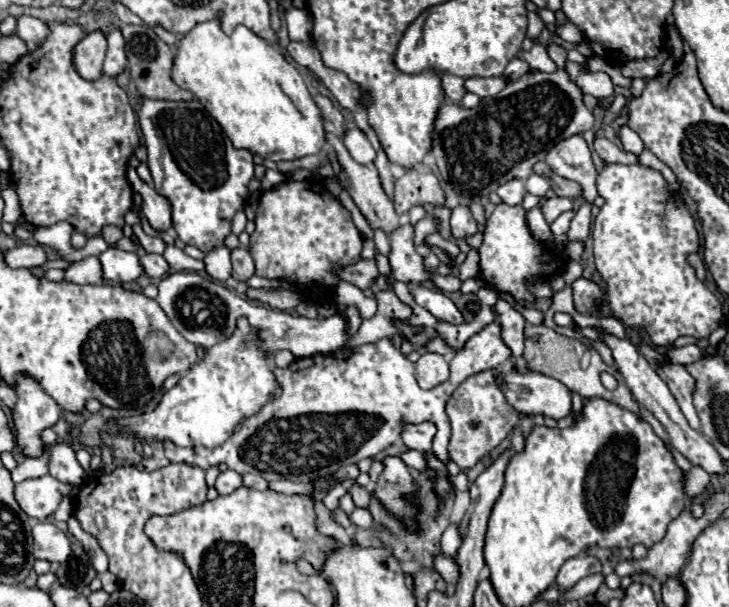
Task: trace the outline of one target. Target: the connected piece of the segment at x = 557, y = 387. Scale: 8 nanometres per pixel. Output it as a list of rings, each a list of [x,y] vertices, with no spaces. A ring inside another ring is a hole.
[[[516,367],[514,369],[508,369],[508,371],[500,371],[496,381],[500,383],[500,389],[502,391],[510,391],[510,405],[522,413],[522,415],[546,415],[546,417],[554,417],[554,419],[562,419],[570,413],[570,391],[566,385],[562,385],[560,381],[556,381],[554,377],[548,377],[544,373],[538,373],[538,371],[532,371],[532,369],[526,369],[526,371],[518,371]]]

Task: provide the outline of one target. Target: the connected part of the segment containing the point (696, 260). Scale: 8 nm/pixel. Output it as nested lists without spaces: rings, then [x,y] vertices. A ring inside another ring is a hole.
[[[697,253],[690,254],[687,258],[690,265],[695,269],[697,272],[697,277],[704,281],[706,278],[707,268],[704,268],[704,262],[701,256]]]

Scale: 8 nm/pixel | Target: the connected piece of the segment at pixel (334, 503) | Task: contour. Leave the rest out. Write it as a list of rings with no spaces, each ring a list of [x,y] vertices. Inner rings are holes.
[[[345,480],[339,483],[334,489],[330,490],[322,500],[328,509],[334,511],[339,506],[340,498],[352,487],[355,481]]]

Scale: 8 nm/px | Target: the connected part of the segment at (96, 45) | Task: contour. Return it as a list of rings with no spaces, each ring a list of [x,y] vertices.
[[[102,31],[88,33],[74,49],[74,65],[76,71],[84,79],[98,79],[102,73],[102,63],[108,51],[106,35]]]

